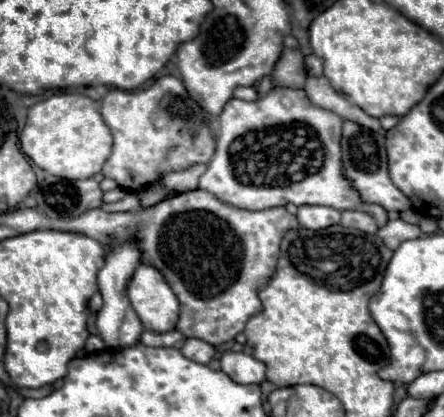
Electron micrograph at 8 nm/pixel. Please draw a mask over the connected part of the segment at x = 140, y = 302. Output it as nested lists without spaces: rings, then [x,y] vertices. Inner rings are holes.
[[[146,264],[134,270],[128,286],[128,298],[138,314],[144,330],[174,330],[178,322],[178,300],[164,276]]]

